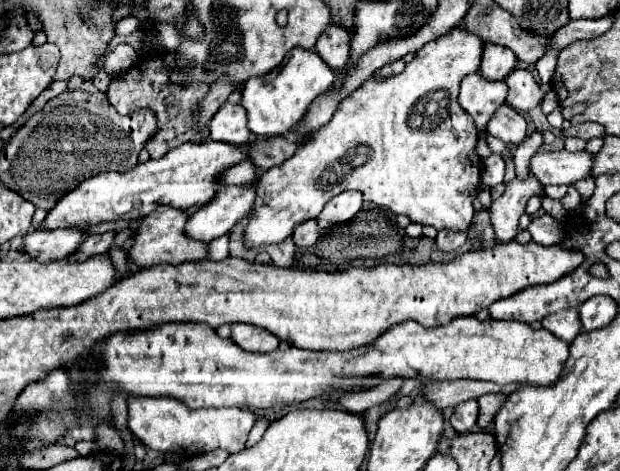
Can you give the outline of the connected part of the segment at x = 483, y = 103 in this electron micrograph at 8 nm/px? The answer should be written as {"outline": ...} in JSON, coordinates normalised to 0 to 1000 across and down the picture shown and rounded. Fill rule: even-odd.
{"outline":[[[774,153],[748,161],[742,174],[739,217],[765,251],[773,282],[782,278],[797,234],[813,221],[816,191],[813,174],[787,174]]]}

